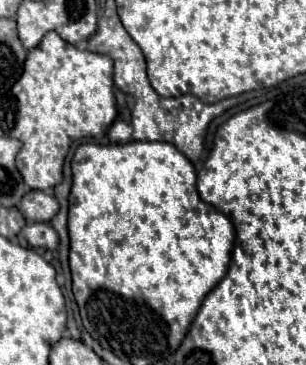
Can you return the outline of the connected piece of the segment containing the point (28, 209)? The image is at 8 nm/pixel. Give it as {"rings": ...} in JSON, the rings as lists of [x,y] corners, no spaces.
{"rings":[[[29,191],[23,197],[19,211],[25,215],[27,221],[49,223],[55,217],[55,213],[59,211],[59,203],[53,195],[45,193],[45,191]]]}

